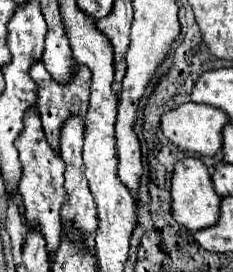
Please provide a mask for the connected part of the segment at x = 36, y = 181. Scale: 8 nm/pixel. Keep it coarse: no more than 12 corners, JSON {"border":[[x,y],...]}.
{"border":[[36,108],[16,140],[24,218],[52,256],[62,240],[64,162]]}

